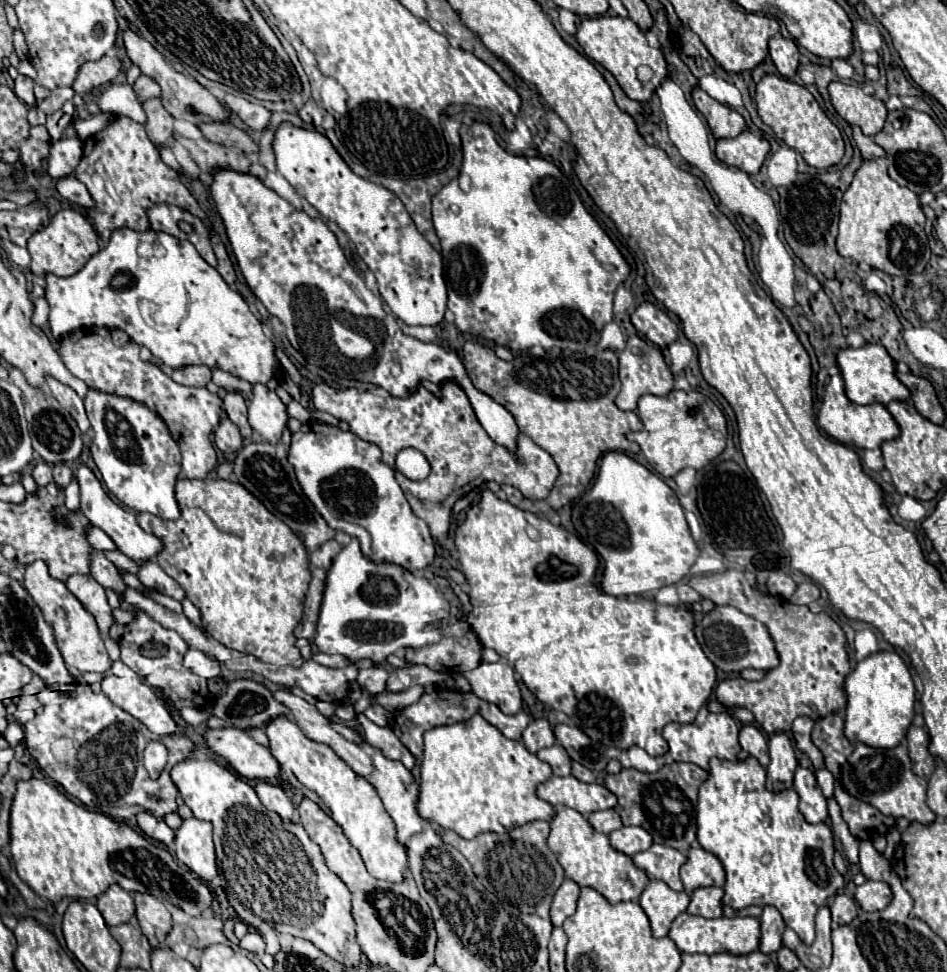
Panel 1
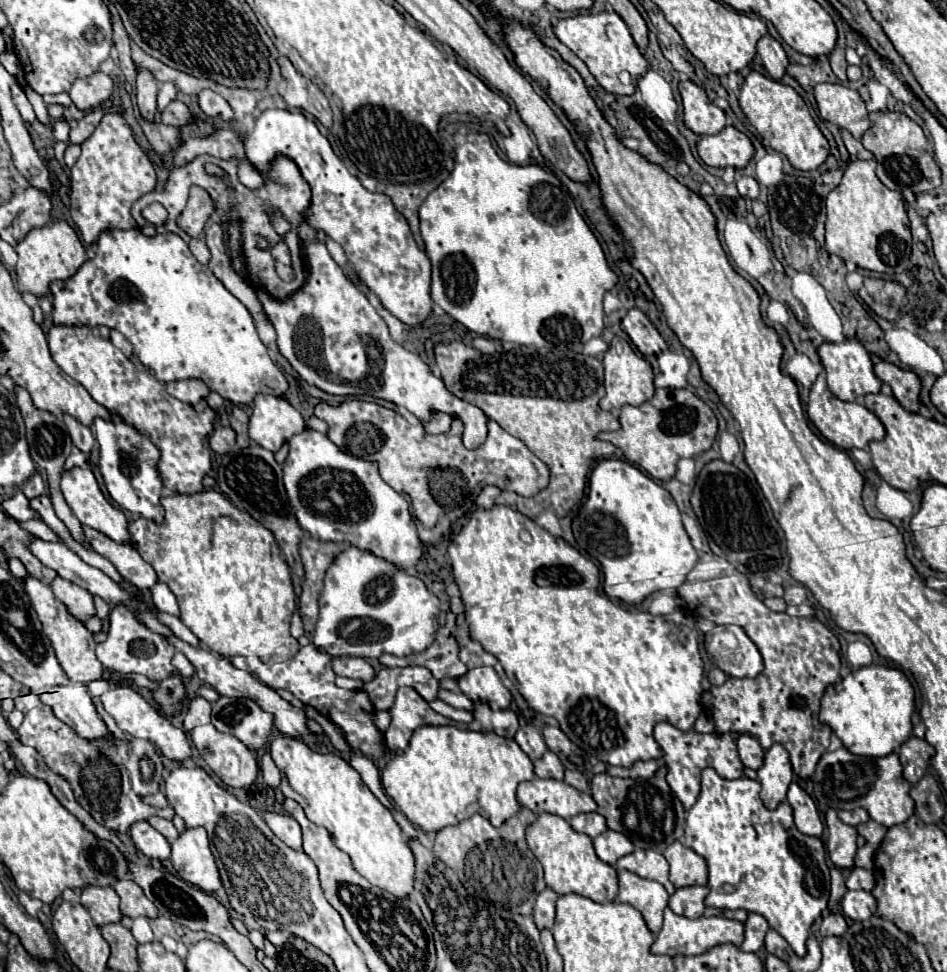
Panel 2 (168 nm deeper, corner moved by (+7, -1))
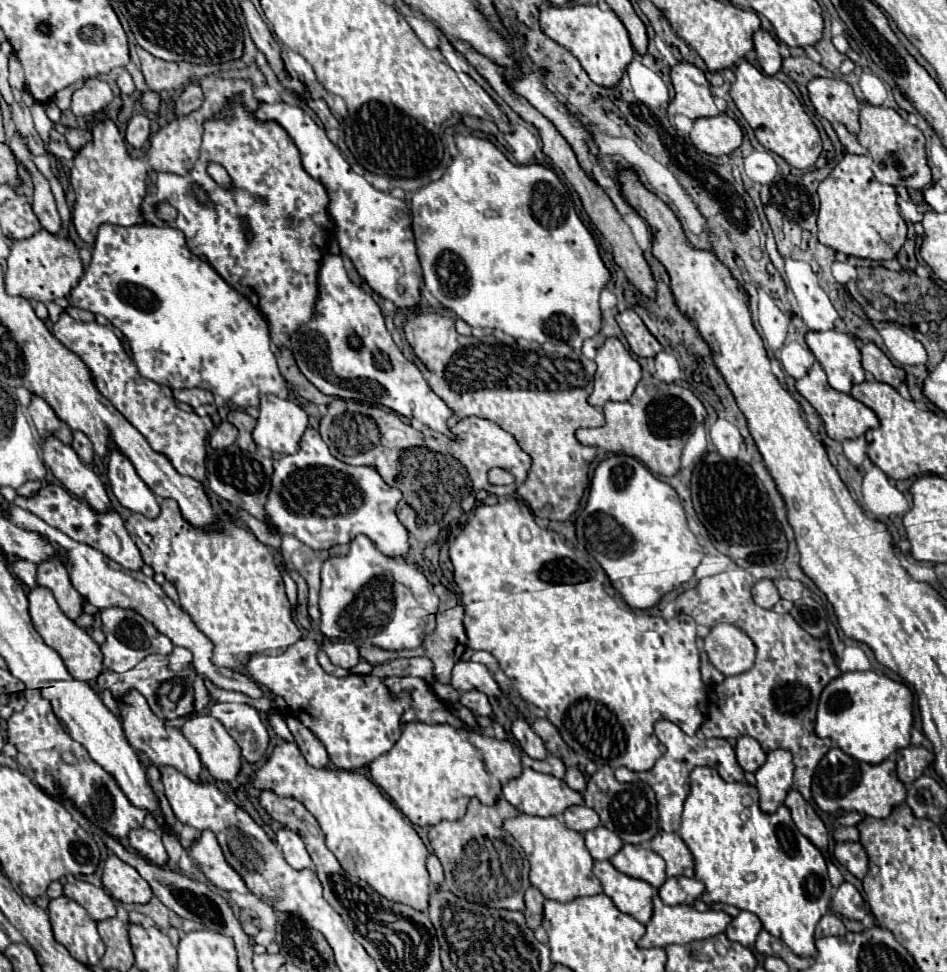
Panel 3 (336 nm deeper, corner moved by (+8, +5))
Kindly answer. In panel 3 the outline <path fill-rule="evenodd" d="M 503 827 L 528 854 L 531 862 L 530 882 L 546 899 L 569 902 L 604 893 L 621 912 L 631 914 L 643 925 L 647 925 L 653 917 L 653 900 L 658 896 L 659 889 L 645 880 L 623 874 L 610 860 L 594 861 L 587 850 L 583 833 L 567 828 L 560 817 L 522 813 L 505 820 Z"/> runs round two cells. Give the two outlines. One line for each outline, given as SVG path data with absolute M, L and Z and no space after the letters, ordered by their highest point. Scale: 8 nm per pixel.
M522 813L505 820L503 827L528 854L531 862L530 882L546 899L569 902L604 893L600 880L593 874L594 859L587 850L583 833L567 828L560 817Z
M610 860L594 861L593 874L600 880L604 894L621 912L631 914L643 925L648 924L653 917L653 900L658 896L659 889L645 880L623 874Z

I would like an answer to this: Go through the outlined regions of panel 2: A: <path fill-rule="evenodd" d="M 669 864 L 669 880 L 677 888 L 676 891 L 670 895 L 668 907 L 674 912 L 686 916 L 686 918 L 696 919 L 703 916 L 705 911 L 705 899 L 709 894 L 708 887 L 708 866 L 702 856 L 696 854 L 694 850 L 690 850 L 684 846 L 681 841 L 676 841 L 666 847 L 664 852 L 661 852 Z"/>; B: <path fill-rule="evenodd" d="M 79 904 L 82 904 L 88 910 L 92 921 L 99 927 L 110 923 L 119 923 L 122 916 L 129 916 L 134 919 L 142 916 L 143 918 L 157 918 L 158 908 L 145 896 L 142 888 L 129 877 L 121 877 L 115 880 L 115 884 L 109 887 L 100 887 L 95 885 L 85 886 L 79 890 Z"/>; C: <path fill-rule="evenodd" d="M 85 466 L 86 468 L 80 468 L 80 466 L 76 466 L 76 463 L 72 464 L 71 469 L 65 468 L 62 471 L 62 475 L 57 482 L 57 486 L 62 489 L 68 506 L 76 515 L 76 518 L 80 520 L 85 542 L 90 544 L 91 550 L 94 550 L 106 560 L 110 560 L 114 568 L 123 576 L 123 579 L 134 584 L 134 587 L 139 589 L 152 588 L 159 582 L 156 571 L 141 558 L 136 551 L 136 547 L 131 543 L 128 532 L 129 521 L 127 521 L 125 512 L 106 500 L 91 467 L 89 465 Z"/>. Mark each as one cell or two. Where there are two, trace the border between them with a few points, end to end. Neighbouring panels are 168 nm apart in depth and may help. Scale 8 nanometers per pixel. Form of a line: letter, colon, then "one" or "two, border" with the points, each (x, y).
A: two, border (704, 886), (692, 884), (677, 888)
B: two, border (112, 886), (119, 898), (119, 910), (123, 914)
C: two, border (82, 525), (85, 524), (97, 529), (118, 542), (127, 541), (130, 543)

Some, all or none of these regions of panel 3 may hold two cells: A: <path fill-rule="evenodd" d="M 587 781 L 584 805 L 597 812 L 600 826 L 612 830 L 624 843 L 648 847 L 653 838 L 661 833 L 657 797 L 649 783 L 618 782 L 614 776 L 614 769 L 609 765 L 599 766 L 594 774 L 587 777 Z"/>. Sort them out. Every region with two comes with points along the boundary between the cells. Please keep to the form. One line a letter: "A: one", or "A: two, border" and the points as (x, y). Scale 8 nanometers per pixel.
A: one

